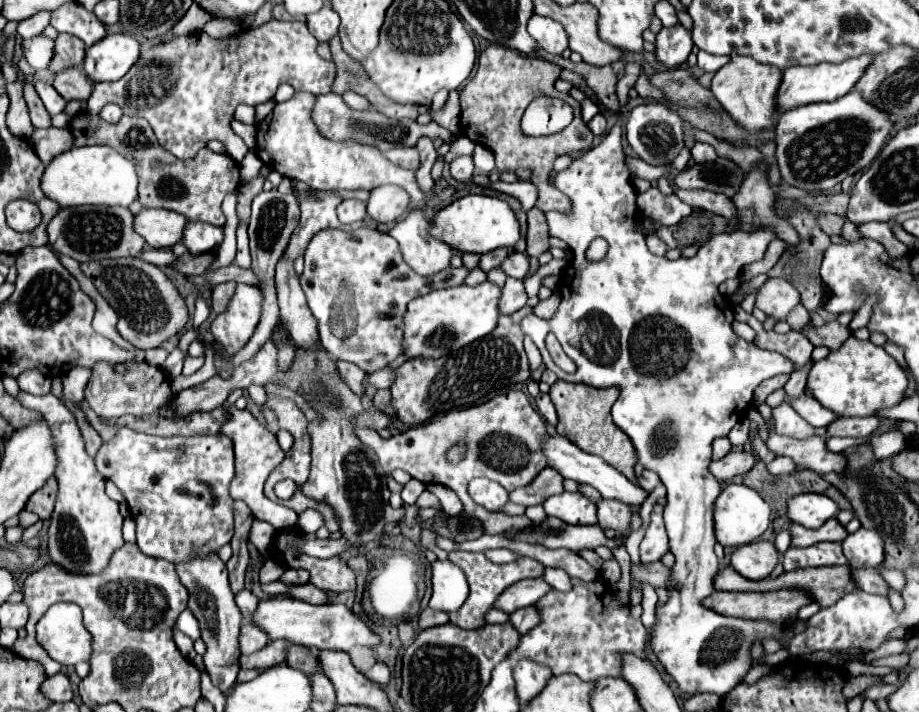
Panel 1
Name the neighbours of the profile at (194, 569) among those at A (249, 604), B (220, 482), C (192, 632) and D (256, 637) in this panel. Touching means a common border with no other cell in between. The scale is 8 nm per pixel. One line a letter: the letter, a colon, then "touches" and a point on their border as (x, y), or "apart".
A: touches (238, 607)
B: touches (196, 557)
C: touches (195, 619)
D: touches (238, 639)

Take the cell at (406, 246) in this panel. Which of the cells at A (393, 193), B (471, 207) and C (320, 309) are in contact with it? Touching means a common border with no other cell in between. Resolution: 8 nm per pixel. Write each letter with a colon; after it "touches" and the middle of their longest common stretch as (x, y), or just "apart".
A: touches (401, 218)
B: touches (438, 239)
C: touches (407, 263)

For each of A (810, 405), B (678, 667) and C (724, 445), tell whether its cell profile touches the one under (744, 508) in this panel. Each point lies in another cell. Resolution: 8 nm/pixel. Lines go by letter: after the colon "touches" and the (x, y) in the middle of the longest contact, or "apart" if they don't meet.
A: apart
B: touches (712, 515)
C: apart

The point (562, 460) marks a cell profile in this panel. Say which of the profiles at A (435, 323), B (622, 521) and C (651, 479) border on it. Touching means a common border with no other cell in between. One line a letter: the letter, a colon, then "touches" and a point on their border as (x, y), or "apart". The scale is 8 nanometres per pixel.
A: apart
B: touches (617, 500)
C: touches (641, 486)

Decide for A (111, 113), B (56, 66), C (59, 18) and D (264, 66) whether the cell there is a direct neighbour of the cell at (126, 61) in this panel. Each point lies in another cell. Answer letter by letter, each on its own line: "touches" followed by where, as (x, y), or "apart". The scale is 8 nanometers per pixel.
A: apart
B: touches (84, 56)
C: touches (97, 41)
D: touches (127, 70)

